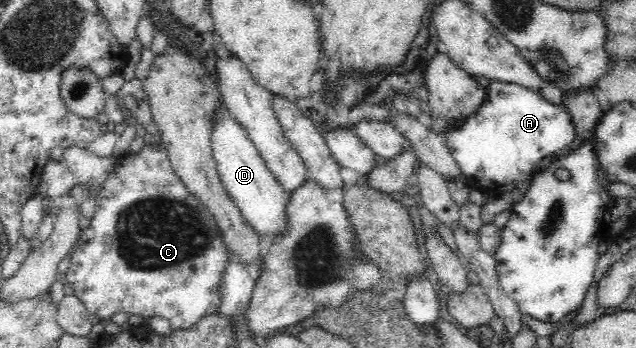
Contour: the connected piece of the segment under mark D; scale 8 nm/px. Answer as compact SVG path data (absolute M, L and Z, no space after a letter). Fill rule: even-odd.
M220 105L215 111L211 128L211 148L217 163L217 172L220 174L226 194L234 201L234 206L240 210L242 218L250 224L258 237L284 236L287 233L288 224L286 216L288 199L285 189L264 163L244 127L232 118L226 106Z

